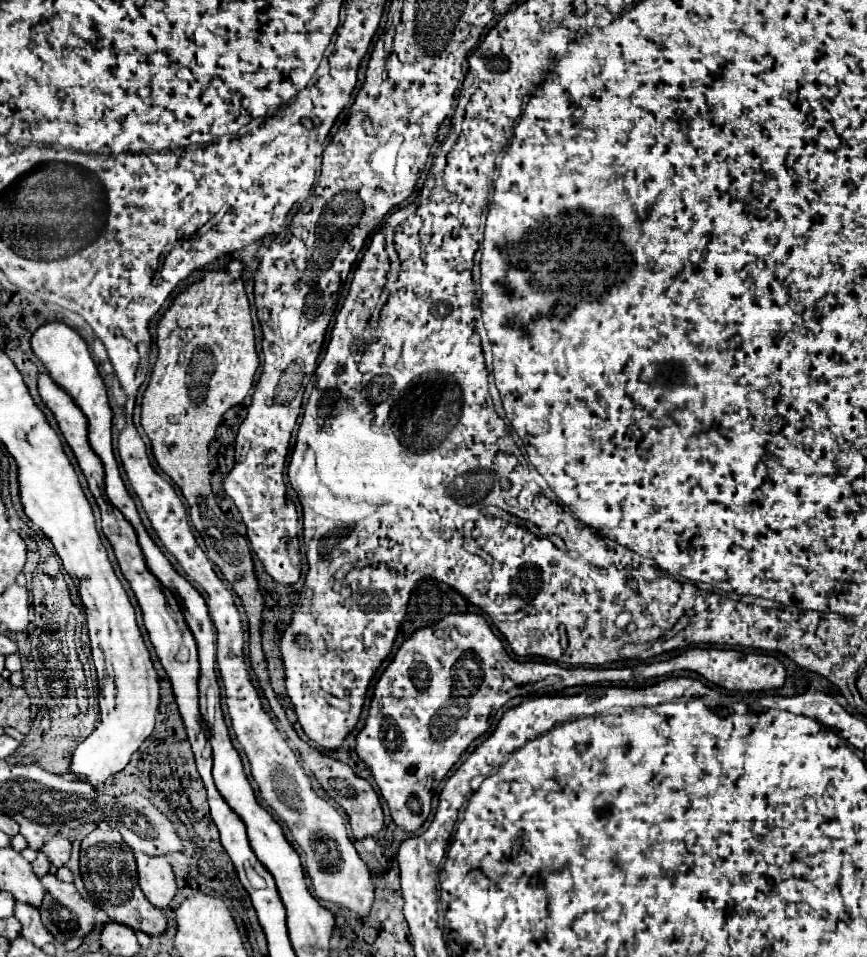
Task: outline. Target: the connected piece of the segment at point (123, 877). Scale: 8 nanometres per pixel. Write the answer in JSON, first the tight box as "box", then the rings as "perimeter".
{"box":[81,828,167,934],"perimeter":[[[117,828],[109,830],[93,830],[81,842],[81,878],[89,892],[93,904],[107,912],[107,916],[115,922],[127,924],[133,930],[141,930],[145,934],[161,934],[167,928],[165,914],[153,904],[145,900],[137,884],[137,866],[133,858],[133,850],[123,842]]]}

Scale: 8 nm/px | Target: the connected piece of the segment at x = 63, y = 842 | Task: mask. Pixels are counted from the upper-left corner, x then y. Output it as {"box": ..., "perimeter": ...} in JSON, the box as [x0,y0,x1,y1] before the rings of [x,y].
{"box":[41,834,71,868],"perimeter":[[[61,834],[53,836],[51,840],[47,840],[41,848],[45,852],[45,856],[51,860],[53,866],[61,868],[69,862],[69,856],[71,856],[71,842],[67,838],[63,838]]]}

